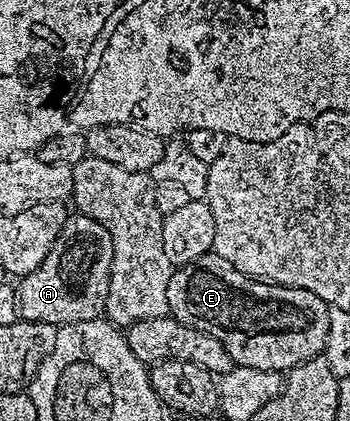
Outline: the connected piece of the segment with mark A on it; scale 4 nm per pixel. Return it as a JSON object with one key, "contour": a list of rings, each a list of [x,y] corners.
{"contour":[[[72,212],[61,227],[53,247],[49,247],[49,255],[45,255],[43,262],[18,282],[18,316],[24,321],[49,323],[56,327],[67,325],[70,321],[96,320],[101,313],[100,294],[98,297],[95,293],[83,292],[98,285],[100,288],[101,282],[108,276],[108,262],[99,261],[99,252],[105,249],[103,236],[103,228],[96,221],[84,213]]]}

